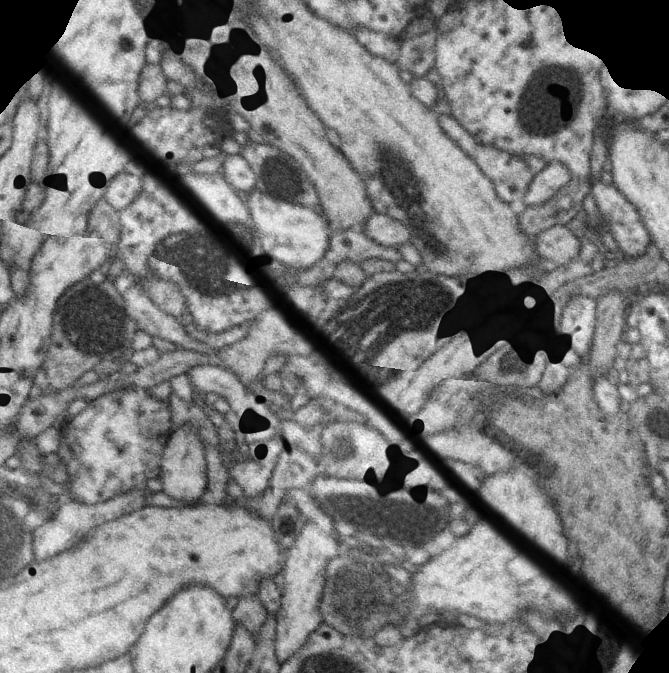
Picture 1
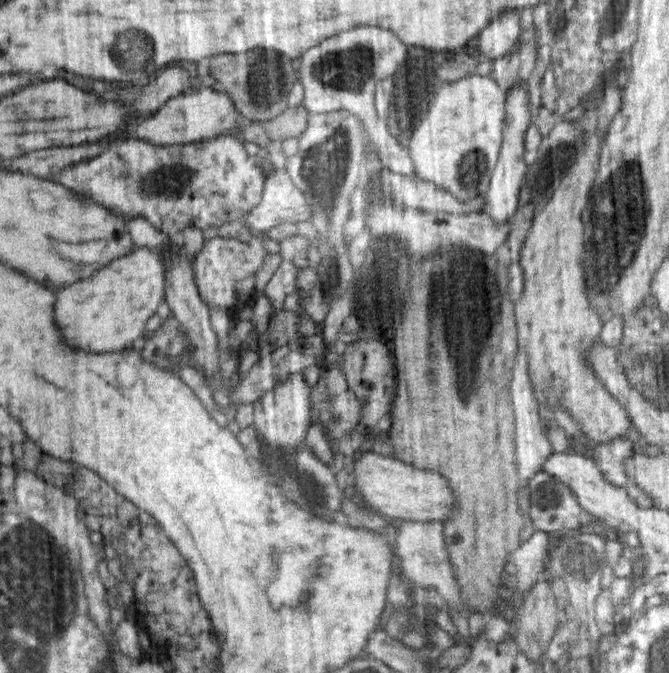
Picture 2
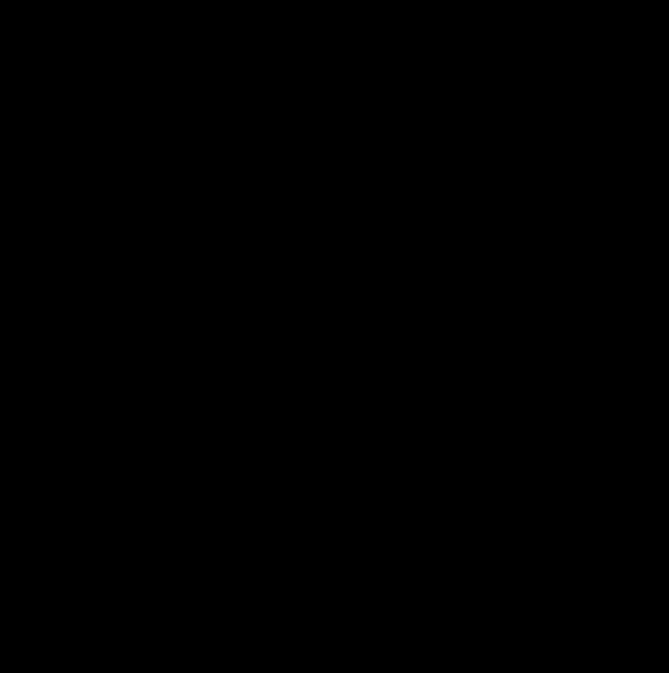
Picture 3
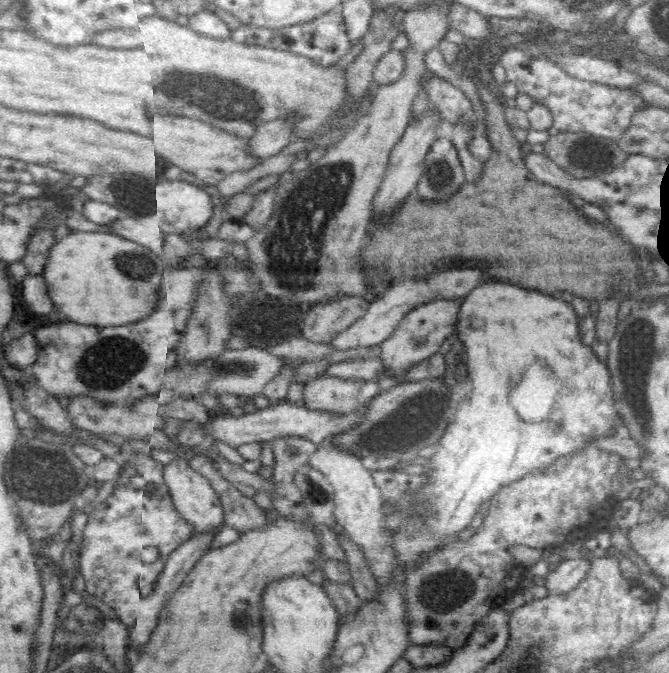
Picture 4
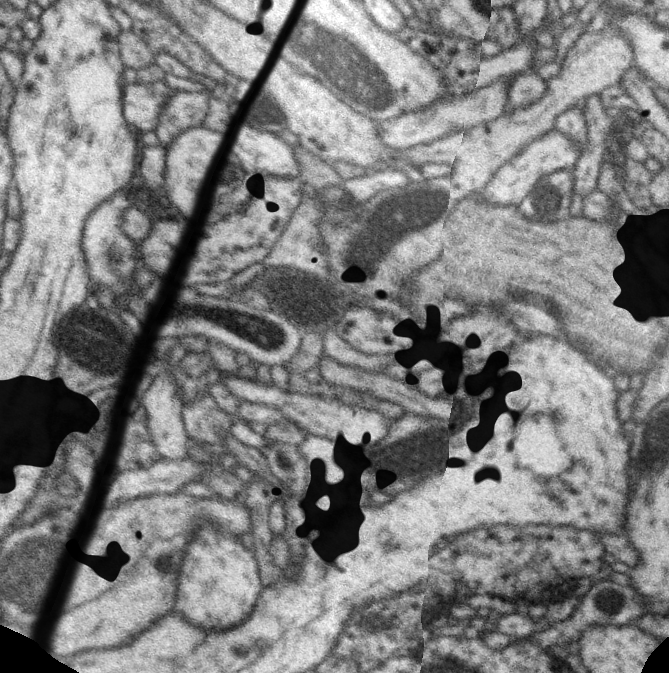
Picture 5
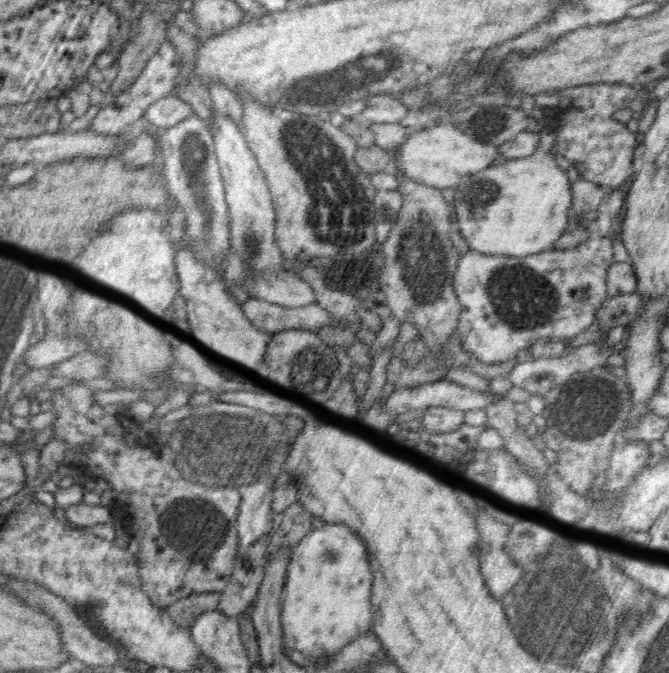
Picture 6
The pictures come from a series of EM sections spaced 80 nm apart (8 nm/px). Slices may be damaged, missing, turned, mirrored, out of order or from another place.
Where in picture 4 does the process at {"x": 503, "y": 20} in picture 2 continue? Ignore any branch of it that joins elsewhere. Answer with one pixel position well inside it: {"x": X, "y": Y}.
{"x": 10, "y": 232}

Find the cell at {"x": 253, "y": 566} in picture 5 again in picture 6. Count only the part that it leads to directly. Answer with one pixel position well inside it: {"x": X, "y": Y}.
{"x": 327, "y": 588}

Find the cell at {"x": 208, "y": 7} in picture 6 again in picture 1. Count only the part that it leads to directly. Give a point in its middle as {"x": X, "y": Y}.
{"x": 559, "y": 246}

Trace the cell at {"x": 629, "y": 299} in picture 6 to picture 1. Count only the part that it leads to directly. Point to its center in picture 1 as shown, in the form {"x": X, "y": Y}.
{"x": 104, "y": 222}

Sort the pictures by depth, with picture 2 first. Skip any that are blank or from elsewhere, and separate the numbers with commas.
2, 5, 4, 1, 6

